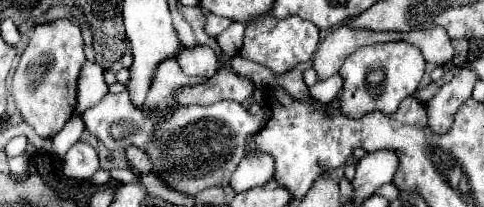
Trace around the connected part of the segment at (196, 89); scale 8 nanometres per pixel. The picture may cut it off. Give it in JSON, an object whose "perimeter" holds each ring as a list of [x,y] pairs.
{"perimeter":[[[219,68],[213,78],[181,88],[177,92],[177,102],[181,104],[195,104],[195,106],[209,106],[219,100],[235,100],[235,102],[247,102],[255,90],[255,84],[237,74],[233,68]]]}

